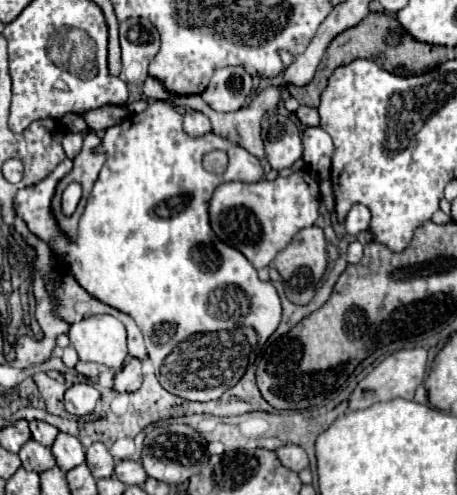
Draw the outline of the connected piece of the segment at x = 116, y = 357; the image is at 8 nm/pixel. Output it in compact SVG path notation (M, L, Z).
M94 315L80 323L72 323L68 337L80 361L94 361L120 369L128 355L126 329L112 315Z

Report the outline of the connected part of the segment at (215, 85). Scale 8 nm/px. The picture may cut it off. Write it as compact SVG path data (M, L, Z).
M224 67L212 75L202 97L214 111L238 111L250 97L250 91L252 77L242 67Z

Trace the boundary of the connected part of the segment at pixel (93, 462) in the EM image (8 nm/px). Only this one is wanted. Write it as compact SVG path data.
M94 443L86 449L86 465L96 479L114 475L114 457L104 443Z

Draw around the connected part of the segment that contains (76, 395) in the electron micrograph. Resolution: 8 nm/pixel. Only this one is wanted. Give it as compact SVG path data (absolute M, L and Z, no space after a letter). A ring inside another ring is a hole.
M72 385L66 395L64 395L64 407L68 413L76 415L76 417L84 417L90 415L94 411L96 401L100 399L100 393L96 387L92 385Z

